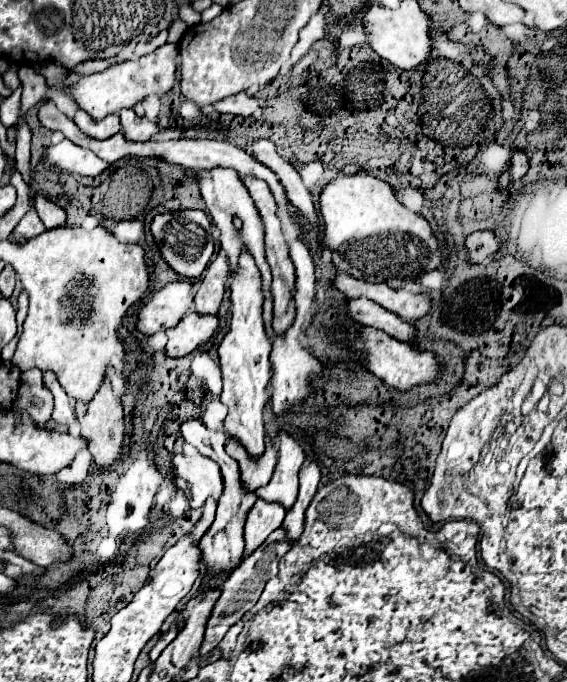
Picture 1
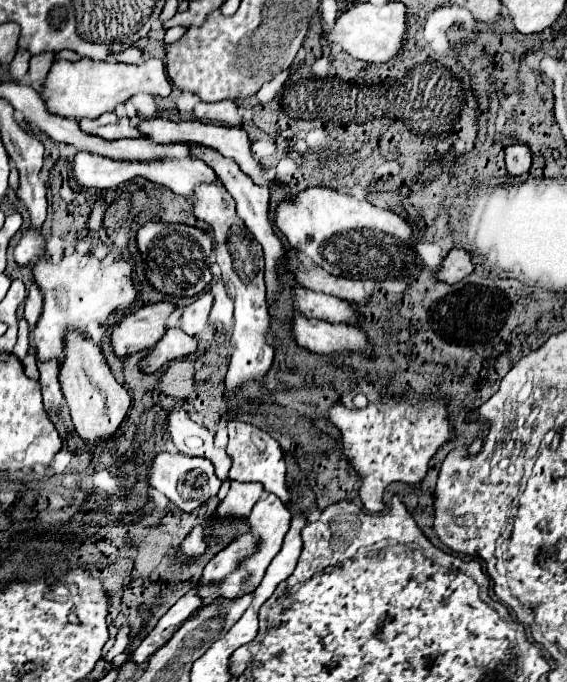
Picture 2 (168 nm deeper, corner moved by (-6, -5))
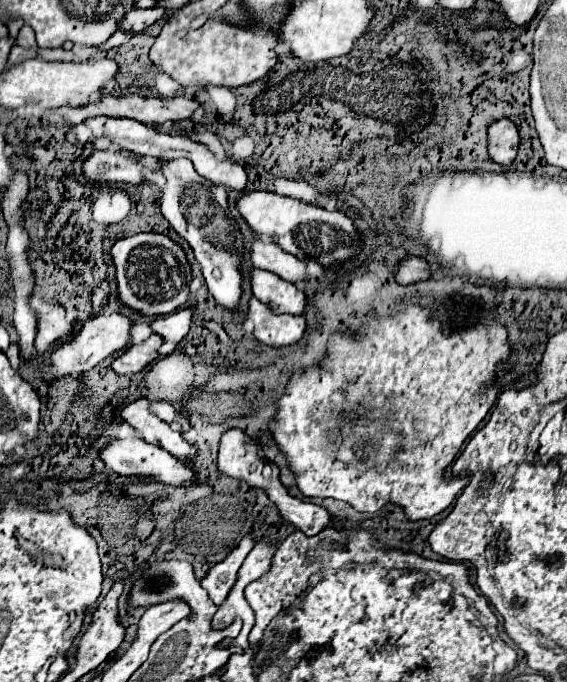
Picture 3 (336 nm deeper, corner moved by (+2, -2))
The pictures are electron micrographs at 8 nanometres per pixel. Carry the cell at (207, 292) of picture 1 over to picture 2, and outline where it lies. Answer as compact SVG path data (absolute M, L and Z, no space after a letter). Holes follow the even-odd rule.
M203 293L195 299L195 303L185 307L183 313L181 313L181 319L179 319L181 331L185 331L187 335L201 333L203 327L207 325L211 305L213 305L213 293Z

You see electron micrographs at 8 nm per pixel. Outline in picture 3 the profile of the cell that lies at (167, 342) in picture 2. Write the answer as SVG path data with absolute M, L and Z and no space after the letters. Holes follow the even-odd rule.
M151 334L145 342L137 344L137 346L129 346L127 352L113 362L113 370L117 374L125 374L125 376L133 376L133 374L141 372L151 360L159 358L159 348L163 342L165 340L159 334Z

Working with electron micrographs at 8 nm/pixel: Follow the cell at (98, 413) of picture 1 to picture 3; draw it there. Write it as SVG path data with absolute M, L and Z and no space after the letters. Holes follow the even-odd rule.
M57 304L49 314L39 314L37 330L35 350L37 354L45 354L57 340L69 338L73 334L73 324L65 320L65 310Z

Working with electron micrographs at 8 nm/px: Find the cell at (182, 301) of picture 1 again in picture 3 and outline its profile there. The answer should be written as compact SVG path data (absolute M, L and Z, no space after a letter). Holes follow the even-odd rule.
M111 312L111 314L97 314L93 320L87 320L81 328L79 334L75 334L71 340L67 340L65 344L59 344L47 358L45 364L49 364L49 370L43 370L45 380L53 380L53 378L61 378L67 374L81 374L87 372L89 368L97 366L99 362L103 362L105 358L117 354L119 350L129 346L131 340L131 326L133 322L119 312Z

